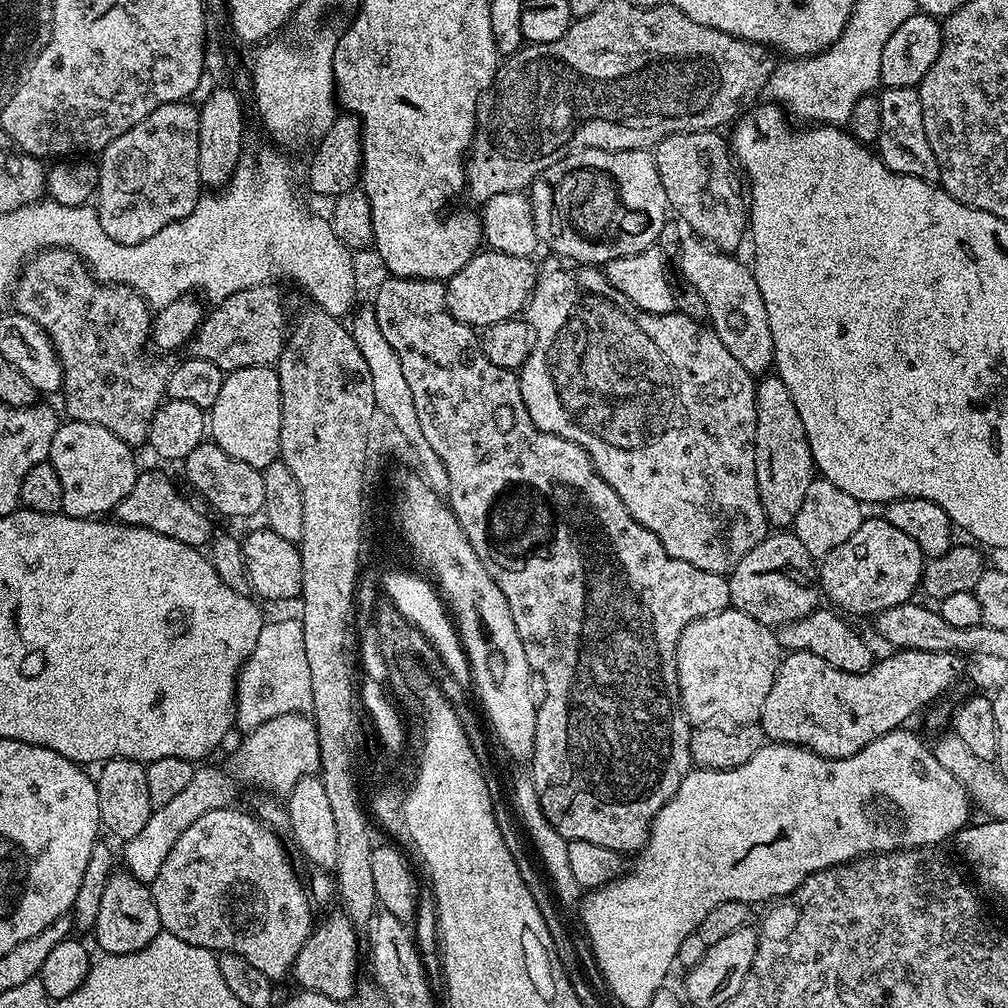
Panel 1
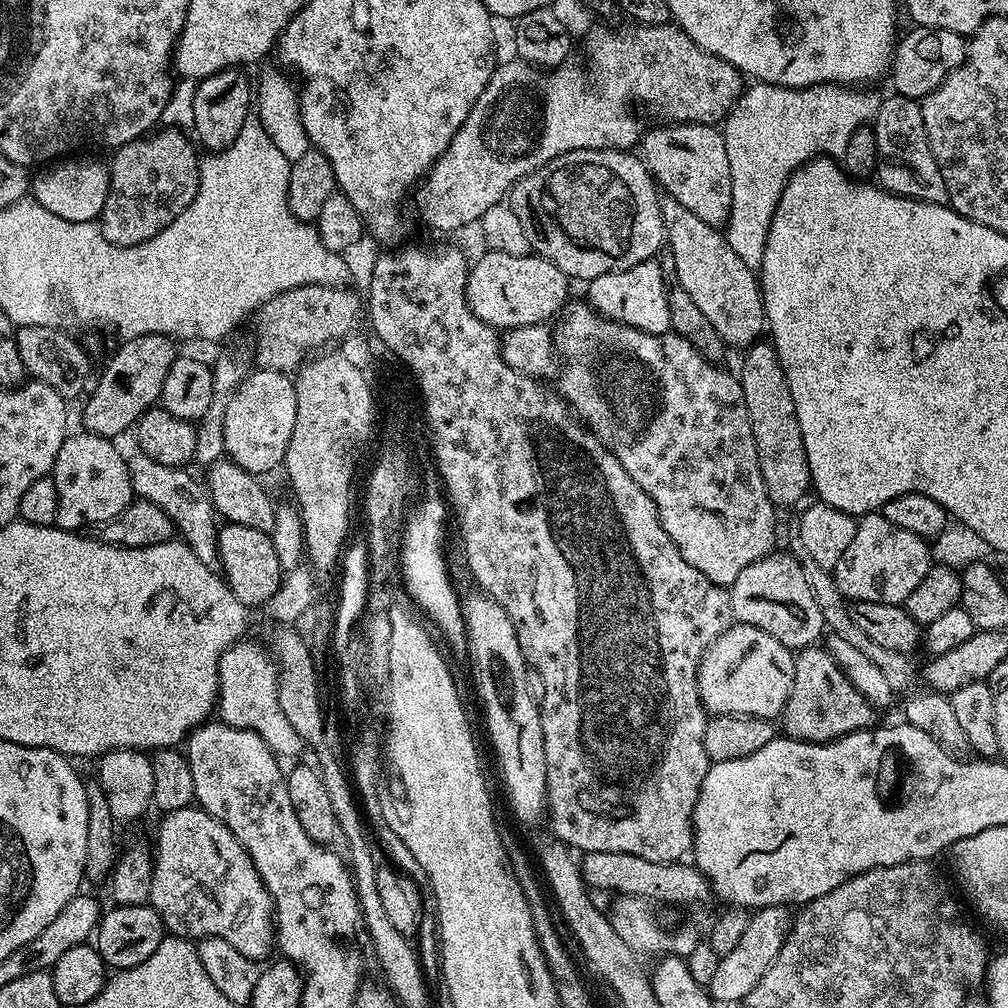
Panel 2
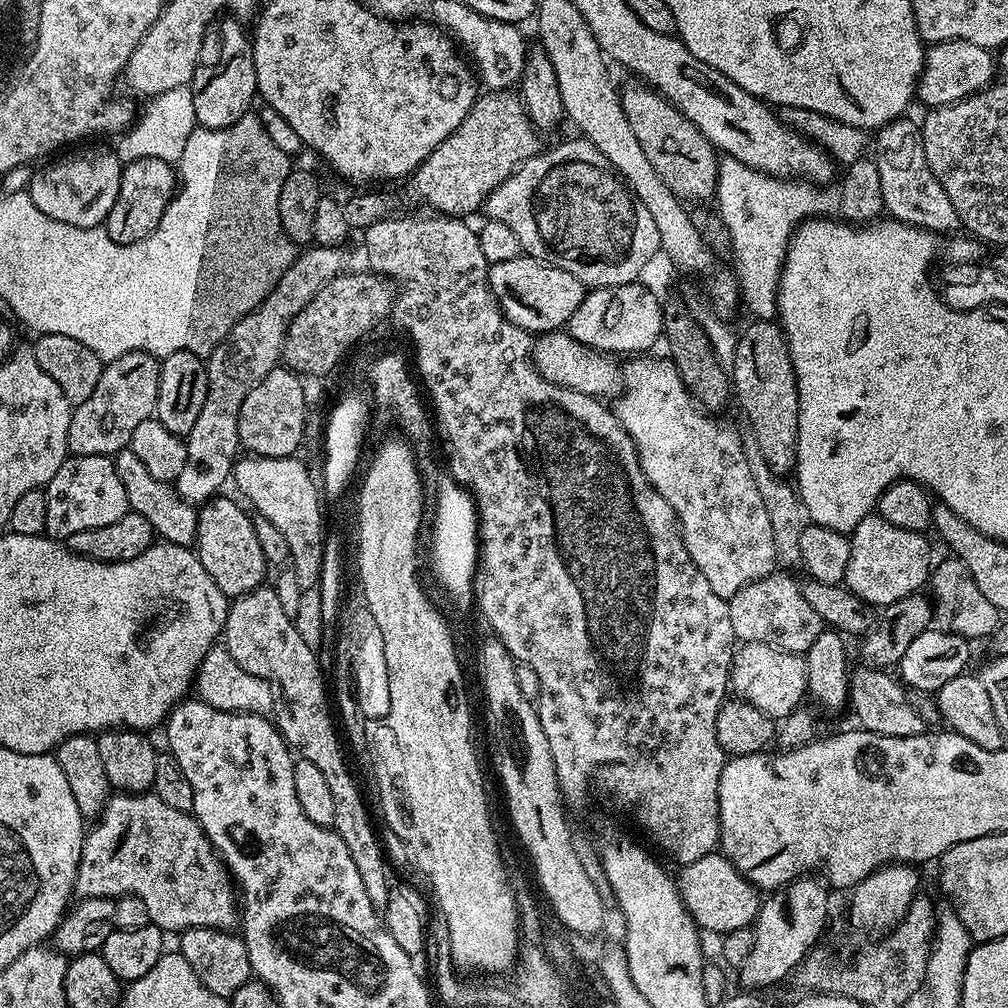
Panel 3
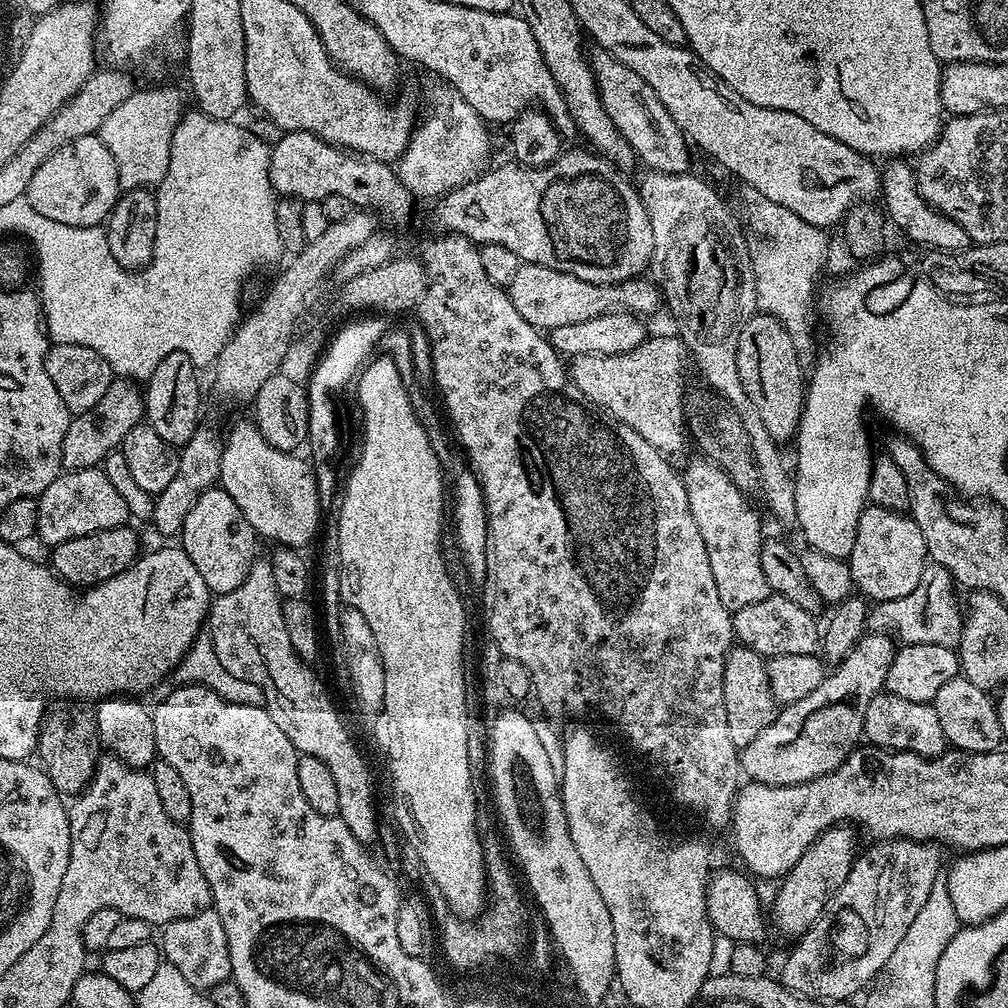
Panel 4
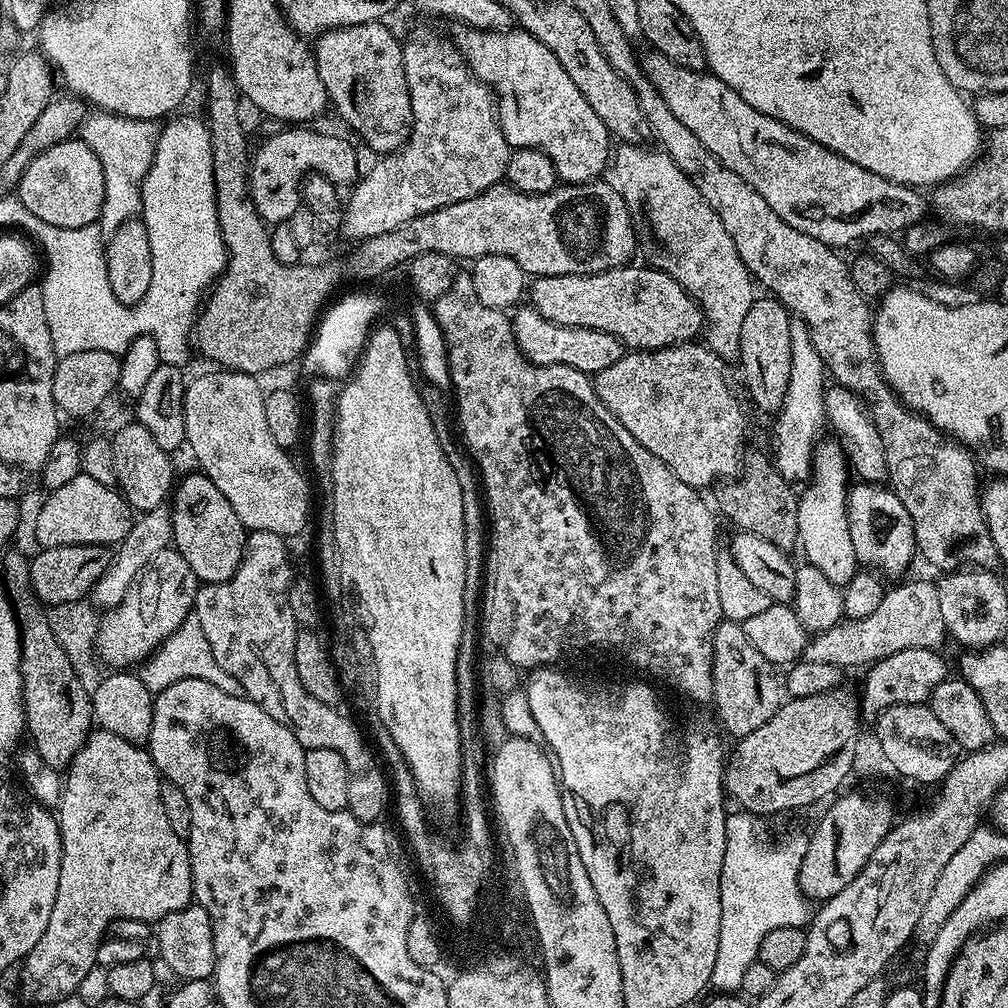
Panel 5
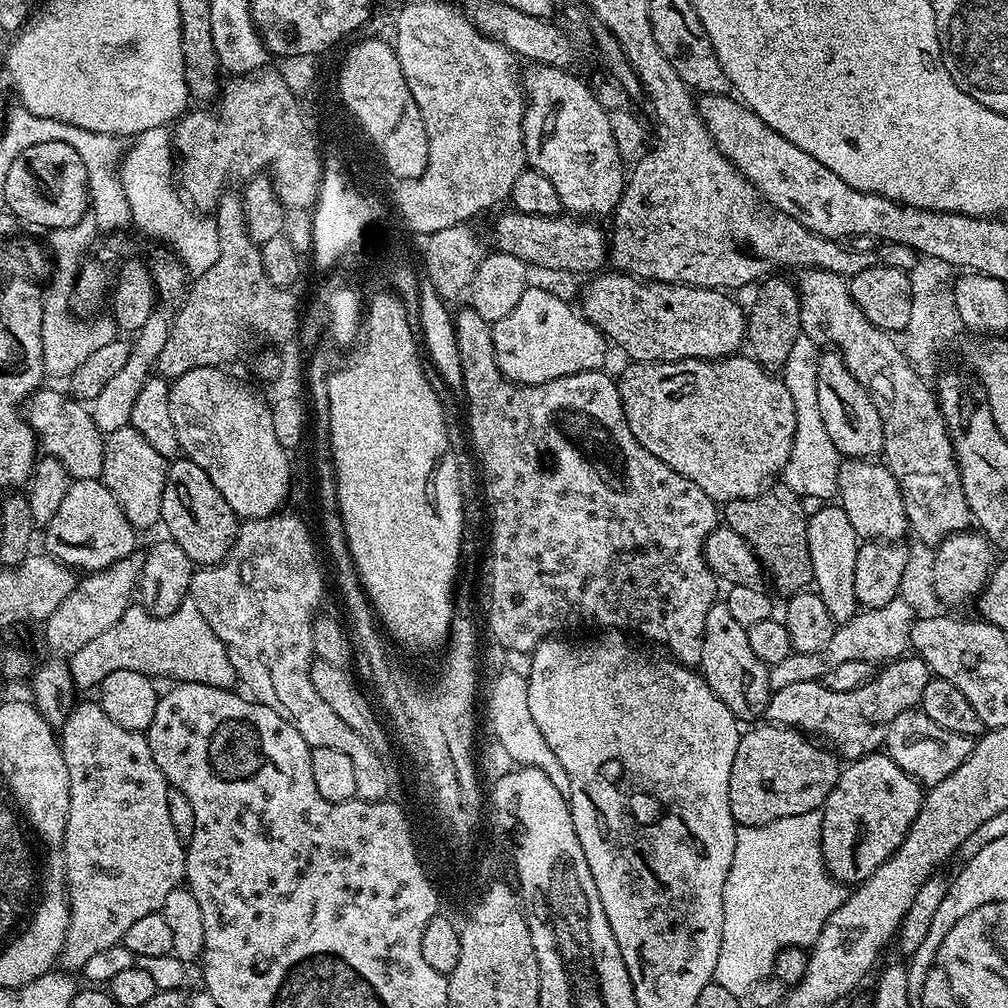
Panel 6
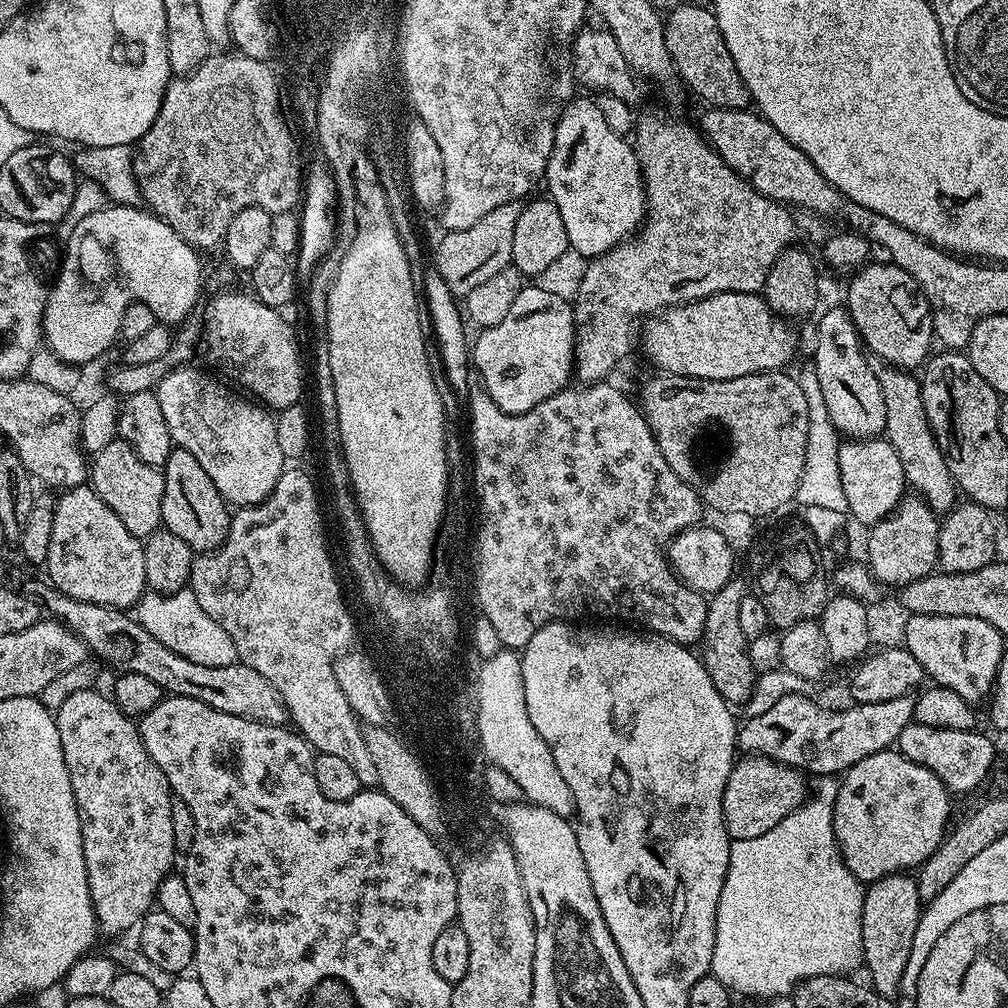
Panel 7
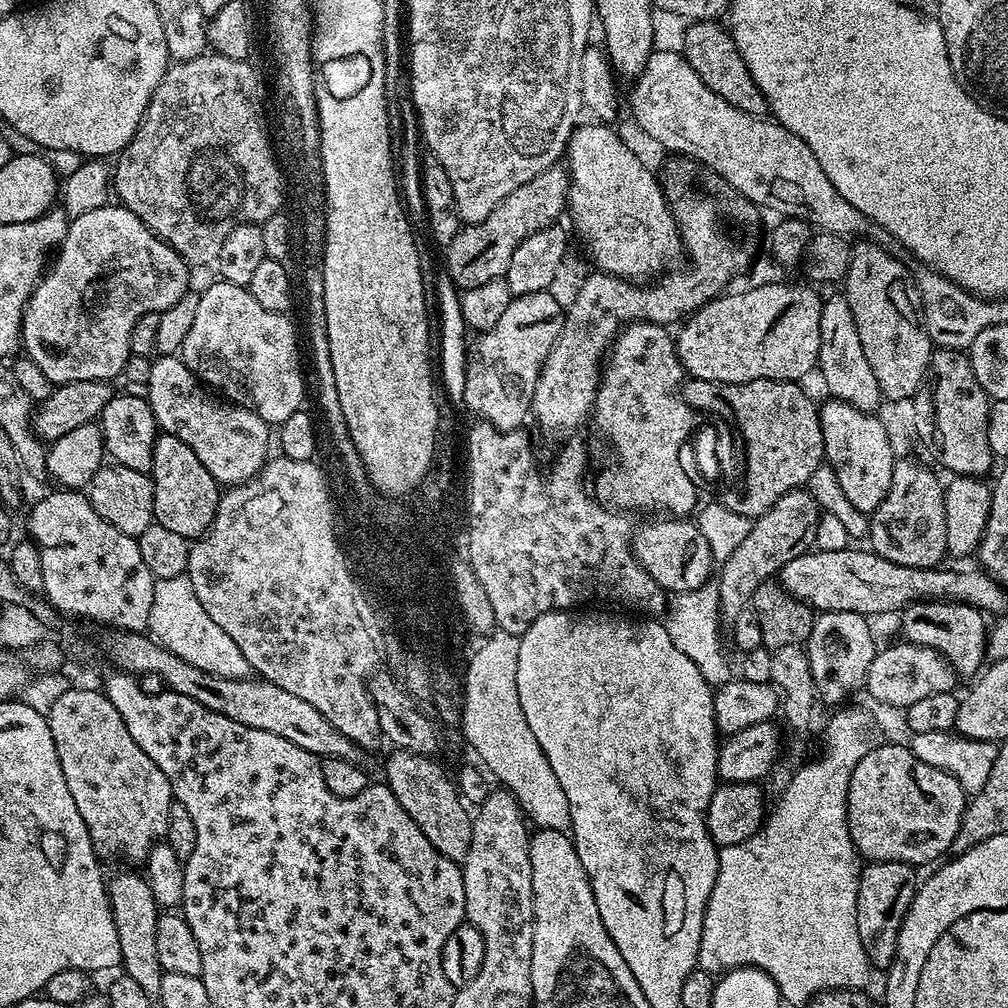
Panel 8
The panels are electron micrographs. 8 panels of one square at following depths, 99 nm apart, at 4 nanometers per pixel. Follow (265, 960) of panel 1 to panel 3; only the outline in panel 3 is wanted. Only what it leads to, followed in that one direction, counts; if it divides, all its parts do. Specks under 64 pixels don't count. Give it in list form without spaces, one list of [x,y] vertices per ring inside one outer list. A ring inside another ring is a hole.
[[[112,794],[109,795],[108,805],[102,810],[102,814],[95,821],[96,824],[87,829],[82,846],[82,858],[78,862],[78,874],[76,875],[76,886],[74,889],[77,897],[103,896],[119,898],[121,896],[137,896],[142,902],[146,902],[148,919],[157,928],[165,933],[179,934],[188,928],[222,928],[232,930],[238,924],[238,892],[234,887],[234,881],[228,874],[228,869],[224,867],[224,861],[212,851],[212,843],[206,838],[202,826],[191,812],[174,810],[174,806],[166,806],[162,798],[154,794]]]

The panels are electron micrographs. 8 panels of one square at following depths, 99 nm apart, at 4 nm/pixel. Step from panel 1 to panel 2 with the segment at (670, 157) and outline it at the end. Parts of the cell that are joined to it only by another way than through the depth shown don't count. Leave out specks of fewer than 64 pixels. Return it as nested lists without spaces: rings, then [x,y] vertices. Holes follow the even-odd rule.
[[[670,123],[652,126],[644,134],[643,148],[642,159],[648,171],[671,199],[682,202],[682,206],[686,206],[690,214],[702,218],[702,222],[727,225],[730,214],[730,158],[726,158],[726,142],[719,127]]]

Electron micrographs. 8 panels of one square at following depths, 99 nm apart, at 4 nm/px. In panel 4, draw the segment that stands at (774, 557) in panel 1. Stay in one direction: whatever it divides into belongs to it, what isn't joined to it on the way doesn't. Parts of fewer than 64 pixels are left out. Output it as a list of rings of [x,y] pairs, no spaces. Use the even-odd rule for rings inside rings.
[[[775,594],[762,598],[762,602],[754,602],[754,606],[742,606],[732,618],[732,631],[735,639],[743,647],[754,650],[759,656],[793,656],[794,654],[813,654],[822,640],[822,632],[816,628],[817,617],[813,613],[802,610],[790,598],[782,598]]]

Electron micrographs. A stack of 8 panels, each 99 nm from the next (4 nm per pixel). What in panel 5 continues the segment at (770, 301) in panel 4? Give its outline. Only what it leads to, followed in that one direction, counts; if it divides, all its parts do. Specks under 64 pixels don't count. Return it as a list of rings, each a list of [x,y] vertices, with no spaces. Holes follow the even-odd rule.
[[[793,319],[790,326],[790,386],[787,387],[786,398],[775,417],[776,456],[774,455],[778,474],[782,474],[782,478],[793,486],[803,485],[811,477],[812,456],[826,432],[824,380],[826,381],[826,369],[822,358],[818,358],[818,350],[814,350],[810,342],[808,327],[803,320]]]

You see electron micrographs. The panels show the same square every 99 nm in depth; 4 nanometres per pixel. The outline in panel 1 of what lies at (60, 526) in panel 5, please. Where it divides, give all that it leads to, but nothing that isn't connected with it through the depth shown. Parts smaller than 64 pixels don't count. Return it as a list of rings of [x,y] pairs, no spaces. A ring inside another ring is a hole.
[[[71,418],[65,419],[65,421],[65,424],[63,421],[56,425],[54,442],[50,442],[50,454],[47,458],[47,463],[52,464],[54,470],[58,470],[58,479],[62,482],[63,515],[83,520],[103,517],[105,514],[111,513],[118,506],[118,502],[122,502],[122,498],[126,498],[126,494],[130,494],[138,475],[137,453],[126,442],[122,442],[122,438],[118,438],[118,434],[110,434],[110,430],[106,430],[106,426],[98,426]]]

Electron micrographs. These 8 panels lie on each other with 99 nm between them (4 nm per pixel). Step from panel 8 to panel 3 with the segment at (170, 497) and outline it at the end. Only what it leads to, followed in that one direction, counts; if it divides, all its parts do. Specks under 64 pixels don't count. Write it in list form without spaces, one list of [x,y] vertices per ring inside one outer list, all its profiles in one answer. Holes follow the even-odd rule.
[[[217,494],[211,500],[199,505],[196,513],[196,542],[194,551],[197,558],[206,566],[206,574],[214,578],[214,586],[222,590],[222,594],[229,598],[245,596],[248,592],[261,587],[265,583],[264,575],[270,571],[270,565],[262,554],[261,543],[258,542],[258,534],[255,533],[253,517],[247,516],[232,500],[227,500],[224,494]]]

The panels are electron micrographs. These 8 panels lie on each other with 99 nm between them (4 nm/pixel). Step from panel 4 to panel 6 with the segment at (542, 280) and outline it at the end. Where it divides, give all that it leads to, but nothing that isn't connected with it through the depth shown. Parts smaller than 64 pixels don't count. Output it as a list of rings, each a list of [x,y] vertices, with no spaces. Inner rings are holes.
[[[615,270],[589,280],[580,296],[579,311],[615,347],[617,344],[629,361],[723,360],[739,353],[745,343],[745,309],[740,309],[727,291],[649,282]]]

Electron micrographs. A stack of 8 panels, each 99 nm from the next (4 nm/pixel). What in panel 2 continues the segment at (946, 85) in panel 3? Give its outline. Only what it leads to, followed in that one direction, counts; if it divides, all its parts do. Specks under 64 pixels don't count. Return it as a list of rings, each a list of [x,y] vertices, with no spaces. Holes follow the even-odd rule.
[[[914,26],[897,41],[893,52],[890,81],[892,80],[895,93],[899,96],[915,100],[923,99],[930,94],[964,62],[968,52],[965,37],[959,36],[954,30],[938,30],[937,28],[922,28]]]

